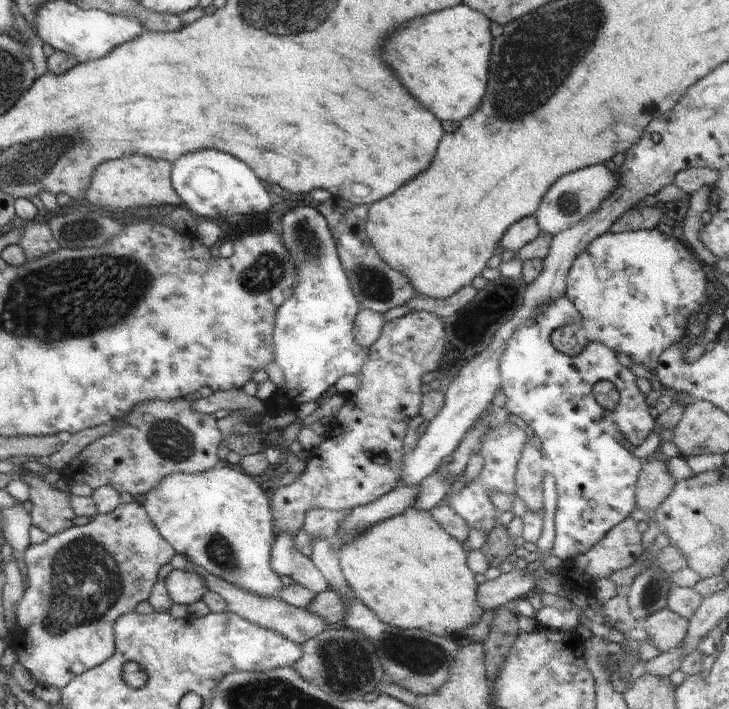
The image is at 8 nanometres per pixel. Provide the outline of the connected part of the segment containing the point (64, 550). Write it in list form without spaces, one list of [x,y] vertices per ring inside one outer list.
[[[138,502],[129,504],[120,503],[116,510],[105,515],[96,514],[96,518],[83,526],[74,525],[61,533],[49,535],[47,540],[42,543],[34,543],[27,546],[26,552],[21,560],[22,572],[24,576],[25,589],[23,590],[22,600],[17,608],[16,644],[12,646],[13,652],[27,672],[34,678],[38,685],[57,686],[64,688],[74,677],[83,672],[89,671],[113,655],[115,651],[115,636],[113,633],[113,624],[119,616],[133,613],[136,605],[147,600],[150,596],[152,587],[157,582],[158,572],[164,564],[168,564],[174,556],[175,550],[168,544],[165,538],[158,532],[155,524],[150,520],[146,509]]]

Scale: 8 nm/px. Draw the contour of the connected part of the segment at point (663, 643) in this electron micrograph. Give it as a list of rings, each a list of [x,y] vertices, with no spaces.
[[[664,608],[645,616],[642,621],[647,636],[661,653],[676,650],[682,646],[689,620]]]

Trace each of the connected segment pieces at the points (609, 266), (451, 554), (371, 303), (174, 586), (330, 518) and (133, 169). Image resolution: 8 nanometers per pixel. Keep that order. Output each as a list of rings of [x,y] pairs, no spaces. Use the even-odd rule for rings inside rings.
[[[644,229],[639,231],[624,231],[621,233],[604,233],[598,238],[595,238],[591,243],[574,259],[573,265],[570,267],[567,276],[567,291],[565,296],[568,297],[572,304],[577,308],[582,315],[582,326],[580,325],[566,325],[565,327],[557,328],[551,334],[551,343],[564,354],[574,356],[580,354],[584,347],[592,341],[609,346],[616,354],[628,354],[633,362],[640,362],[647,366],[652,374],[656,376],[656,368],[658,364],[658,357],[672,345],[679,344],[682,340],[686,330],[687,324],[692,321],[698,310],[706,304],[707,300],[707,286],[708,286],[708,271],[700,258],[694,254],[692,250],[685,244],[684,240],[677,239],[672,235],[667,235],[658,231],[658,229]]]
[[[410,507],[406,509],[406,512],[402,512],[402,514],[397,514],[392,518],[387,518],[386,520],[381,520],[373,524],[372,527],[366,529],[361,535],[356,536],[354,540],[351,540],[351,543],[346,543],[339,550],[338,557],[340,568],[342,569],[350,590],[352,590],[352,594],[360,599],[378,617],[378,620],[399,629],[418,629],[420,631],[429,632],[434,636],[461,640],[460,636],[462,635],[460,633],[462,630],[472,623],[478,622],[485,612],[477,603],[476,591],[479,584],[476,583],[475,574],[468,567],[468,563],[466,563],[466,554],[467,551],[462,544],[460,544],[459,540],[450,536],[449,533],[440,526],[440,523],[431,517],[429,511]]]
[[[328,198],[315,208],[326,220],[334,237],[337,253],[347,274],[348,284],[361,306],[360,310],[384,314],[391,308],[402,306],[416,295],[411,280],[386,264],[365,233],[369,205],[355,205],[346,200]]]
[[[174,569],[165,578],[167,592],[176,604],[194,604],[200,600],[208,588],[197,573]]]
[[[310,507],[306,511],[302,524],[312,538],[322,535],[332,538],[337,532],[339,524],[350,514],[351,510],[332,510],[322,507]]]
[[[126,156],[122,160],[103,162],[95,168],[85,198],[93,208],[136,208],[138,206],[168,206],[182,207],[183,202],[171,185],[171,168],[173,164],[165,160],[152,160],[142,156]]]

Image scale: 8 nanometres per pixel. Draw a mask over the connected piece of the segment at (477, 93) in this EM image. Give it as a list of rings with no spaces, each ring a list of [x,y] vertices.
[[[460,4],[404,24],[394,36],[386,38],[384,56],[410,94],[438,116],[438,120],[458,122],[478,108],[486,92],[492,50],[490,25],[484,13]]]

